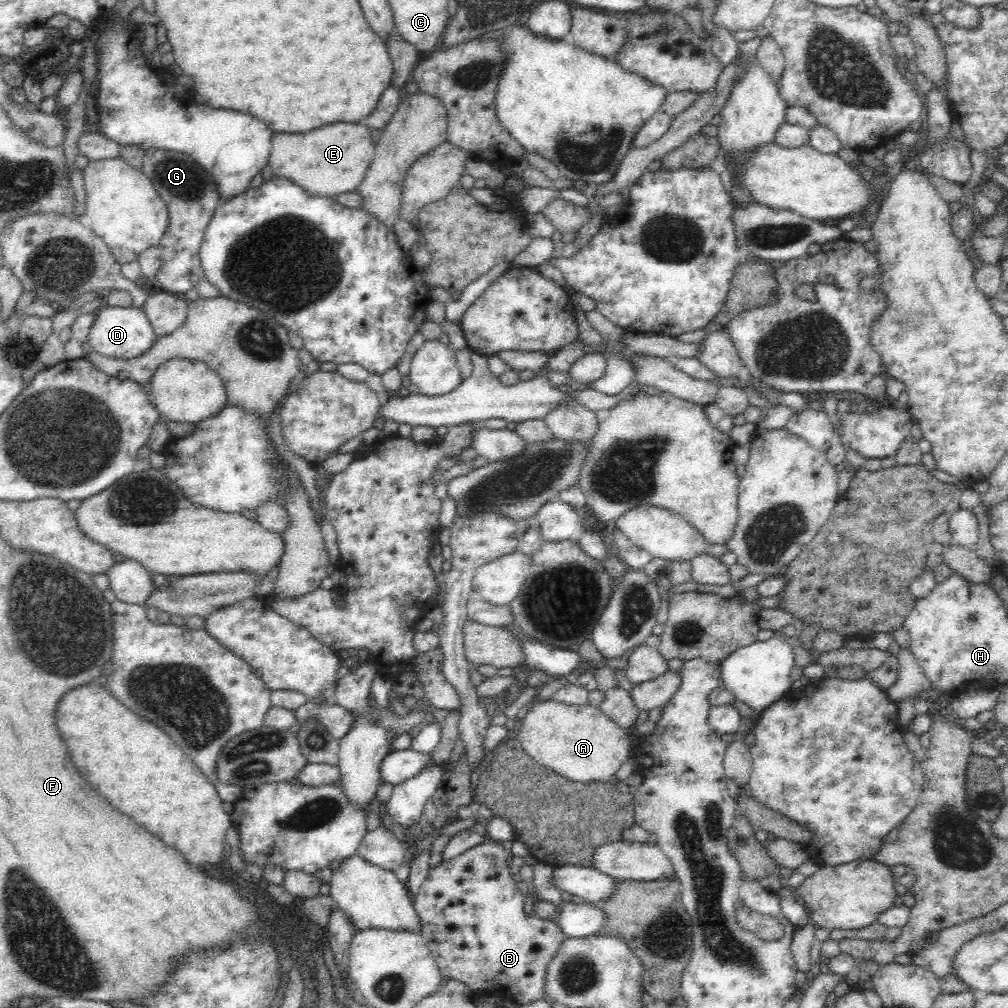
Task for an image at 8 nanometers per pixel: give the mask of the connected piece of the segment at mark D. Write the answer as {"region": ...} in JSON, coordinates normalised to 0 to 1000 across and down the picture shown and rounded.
{"region":[[[106,303],[95,309],[95,315],[87,329],[86,339],[91,344],[90,347],[99,352],[127,357],[146,349],[152,343],[155,335],[157,334],[154,333],[145,311],[139,305],[121,306],[120,304]]]}

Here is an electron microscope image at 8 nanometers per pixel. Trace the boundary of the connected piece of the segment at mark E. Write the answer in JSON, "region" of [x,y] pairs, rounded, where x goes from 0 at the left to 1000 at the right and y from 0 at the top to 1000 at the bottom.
{"region":[[[333,121],[302,133],[272,133],[265,163],[274,175],[288,177],[304,190],[318,194],[333,194],[349,190],[361,179],[361,173],[372,153],[368,127],[361,123]]]}

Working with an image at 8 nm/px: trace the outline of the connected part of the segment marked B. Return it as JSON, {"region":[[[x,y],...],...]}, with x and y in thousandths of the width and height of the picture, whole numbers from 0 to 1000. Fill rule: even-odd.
{"region":[[[480,831],[472,839],[453,850],[438,854],[425,864],[409,898],[417,912],[417,927],[421,930],[438,970],[452,972],[467,983],[481,982],[503,992],[518,992],[524,996],[537,990],[541,982],[545,954],[551,950],[560,928],[551,913],[534,909],[522,910],[521,890],[514,880],[514,869],[505,857],[506,840],[503,836]]]}

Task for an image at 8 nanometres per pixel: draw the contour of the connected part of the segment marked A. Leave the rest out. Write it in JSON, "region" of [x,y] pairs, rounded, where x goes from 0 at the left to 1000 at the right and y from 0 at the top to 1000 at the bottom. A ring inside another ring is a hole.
{"region":[[[537,690],[517,708],[517,722],[511,731],[520,747],[556,770],[569,776],[601,776],[607,774],[624,754],[627,743],[622,726],[595,704],[584,698],[563,700],[546,696]]]}

